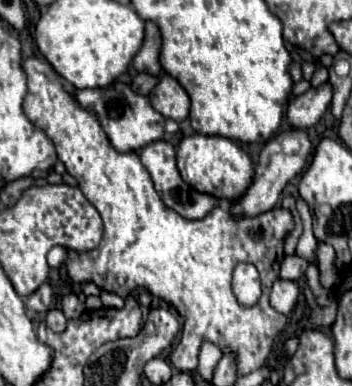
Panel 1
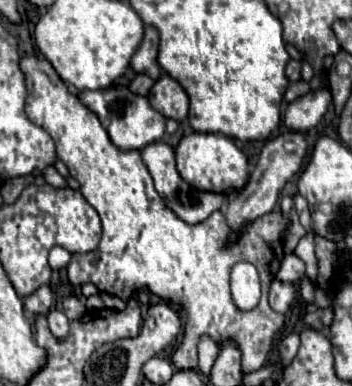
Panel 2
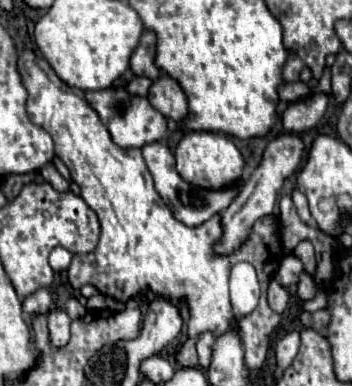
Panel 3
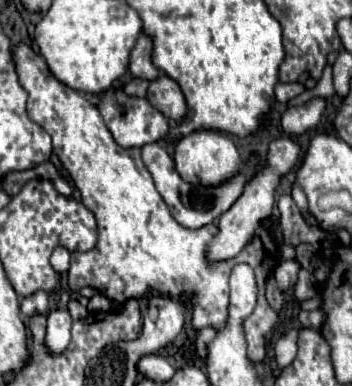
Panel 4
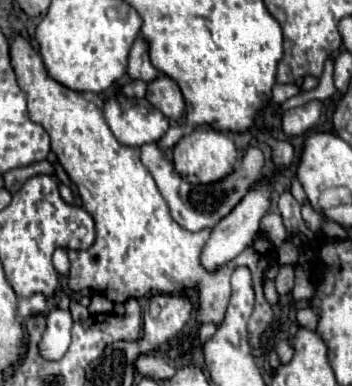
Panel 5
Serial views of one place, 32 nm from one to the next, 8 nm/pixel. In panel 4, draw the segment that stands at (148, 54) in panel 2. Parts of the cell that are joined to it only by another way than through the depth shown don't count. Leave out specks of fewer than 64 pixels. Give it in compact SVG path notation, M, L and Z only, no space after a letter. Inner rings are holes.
M140 34L134 50L130 52L130 74L142 80L156 80L158 68L150 60L152 56L152 40L146 34Z

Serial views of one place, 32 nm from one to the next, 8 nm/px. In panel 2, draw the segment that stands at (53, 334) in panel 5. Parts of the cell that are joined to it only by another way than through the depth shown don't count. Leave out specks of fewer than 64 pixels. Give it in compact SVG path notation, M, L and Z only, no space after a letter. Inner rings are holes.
M50 310L48 312L48 326L50 326L50 332L56 336L56 340L64 340L64 336L68 336L70 320L66 318L66 314L62 310Z

